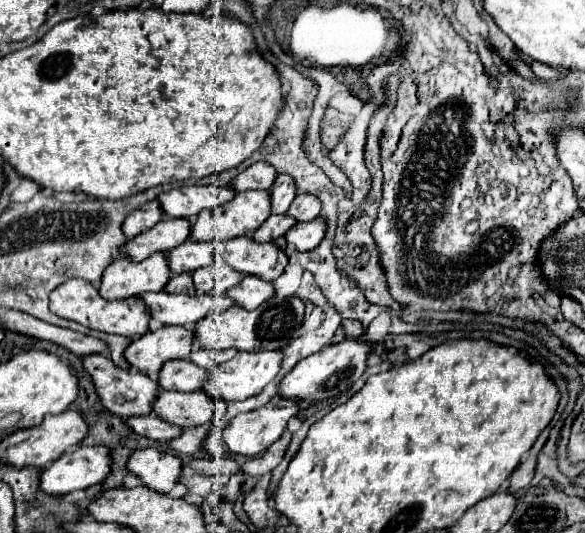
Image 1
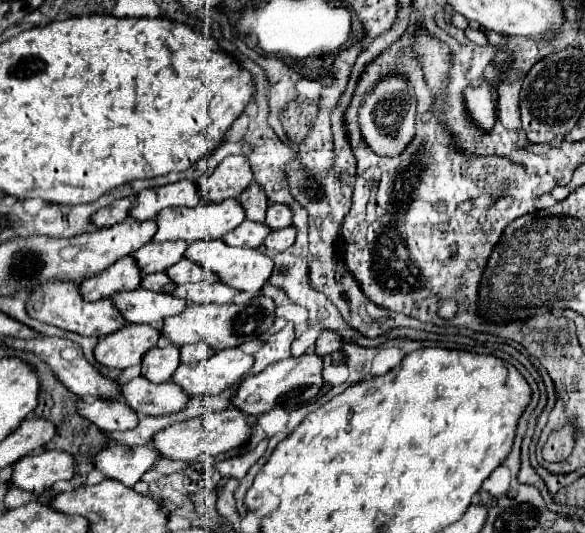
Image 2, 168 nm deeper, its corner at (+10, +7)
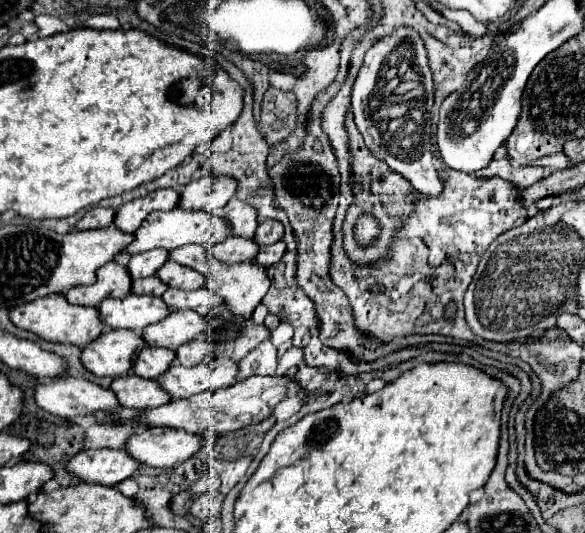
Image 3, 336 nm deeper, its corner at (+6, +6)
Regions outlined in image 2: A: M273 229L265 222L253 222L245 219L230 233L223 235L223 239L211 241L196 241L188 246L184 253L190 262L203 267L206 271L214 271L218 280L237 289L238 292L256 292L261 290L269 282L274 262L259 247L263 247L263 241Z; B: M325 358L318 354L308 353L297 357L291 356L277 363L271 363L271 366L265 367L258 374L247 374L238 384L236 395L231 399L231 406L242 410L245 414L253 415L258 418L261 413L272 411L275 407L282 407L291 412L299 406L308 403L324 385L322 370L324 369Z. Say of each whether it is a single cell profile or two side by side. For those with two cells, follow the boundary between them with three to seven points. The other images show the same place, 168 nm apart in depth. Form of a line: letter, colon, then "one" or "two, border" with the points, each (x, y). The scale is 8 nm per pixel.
A: two, border (222, 240), (232, 246), (257, 248)
B: one

